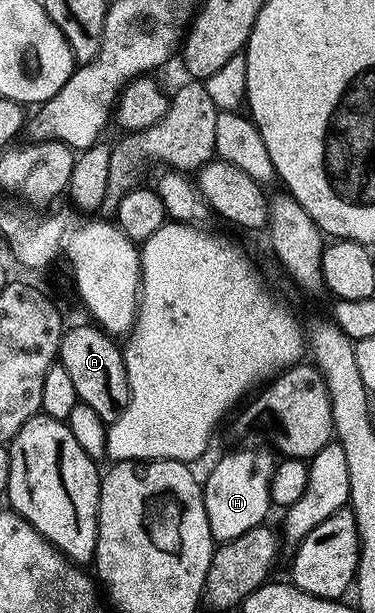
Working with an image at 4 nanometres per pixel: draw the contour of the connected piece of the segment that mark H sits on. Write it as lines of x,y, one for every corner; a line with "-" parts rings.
270,447
239,448
223,456
211,468
207,480
202,481
205,514
214,539
222,542
241,538
245,530
253,530
264,523
267,511
272,511
271,479
275,473
277,456

